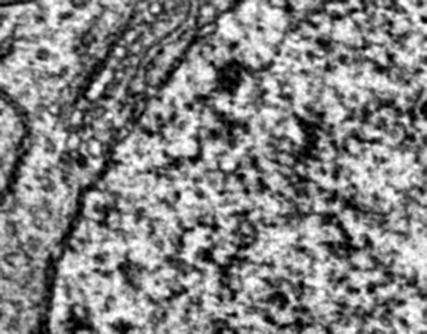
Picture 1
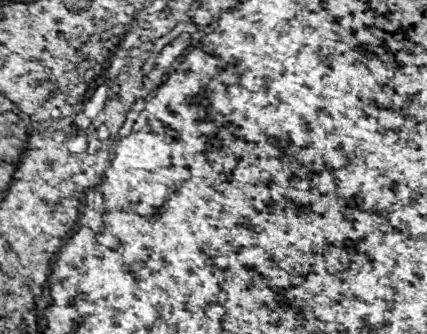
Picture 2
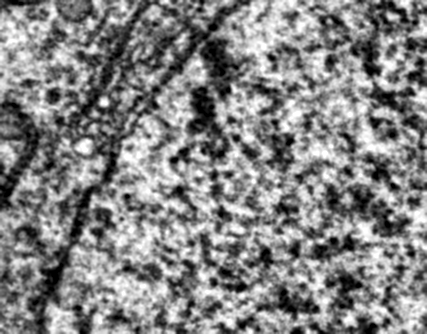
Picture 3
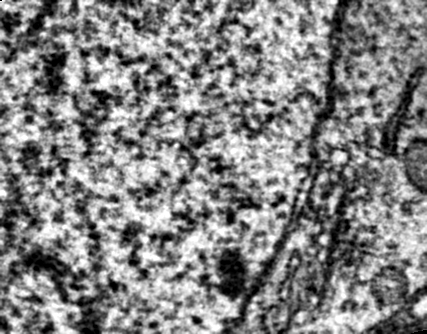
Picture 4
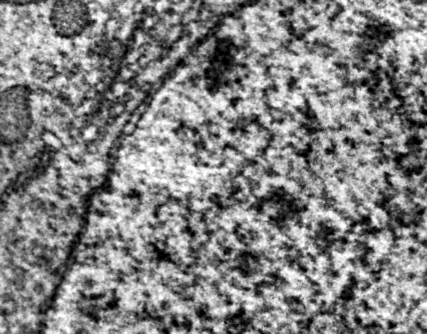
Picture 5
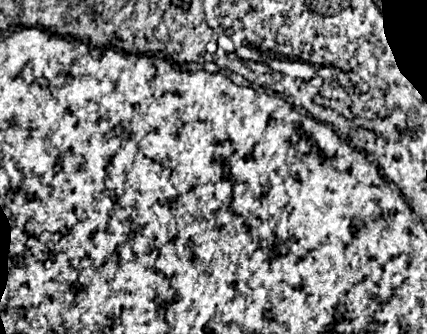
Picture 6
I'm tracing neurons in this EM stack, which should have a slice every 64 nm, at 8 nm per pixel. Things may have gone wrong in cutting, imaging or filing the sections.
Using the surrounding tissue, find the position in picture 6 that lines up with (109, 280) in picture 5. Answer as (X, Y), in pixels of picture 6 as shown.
(83, 85)

